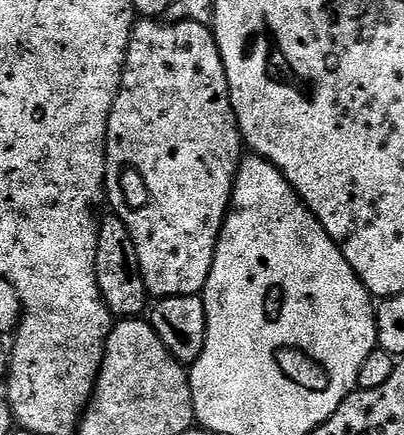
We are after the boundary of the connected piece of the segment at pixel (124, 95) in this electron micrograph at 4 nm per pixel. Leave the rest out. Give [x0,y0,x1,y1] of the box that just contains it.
[105,19,245,298]

